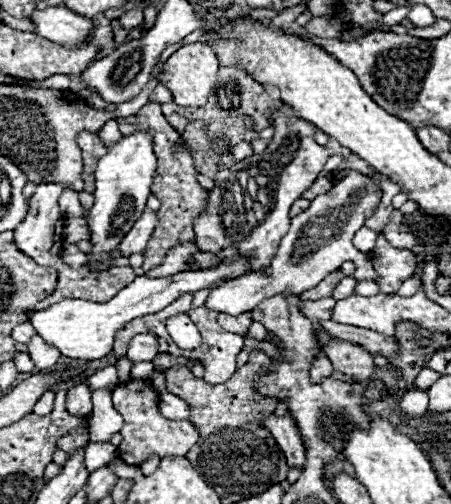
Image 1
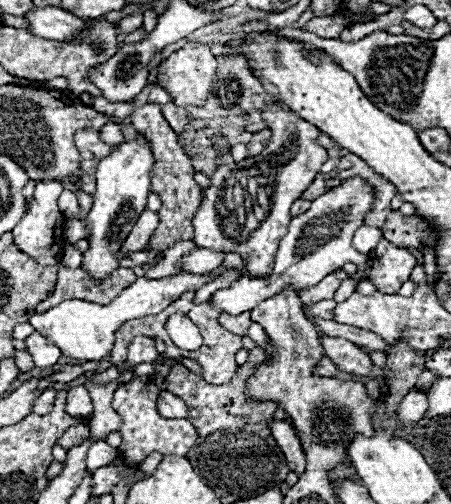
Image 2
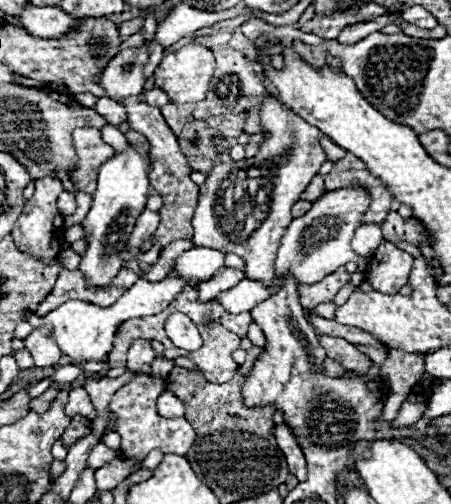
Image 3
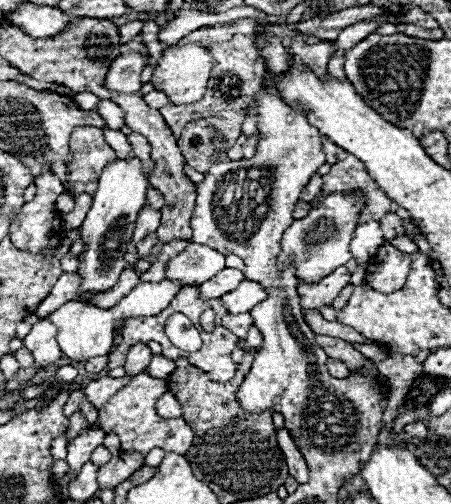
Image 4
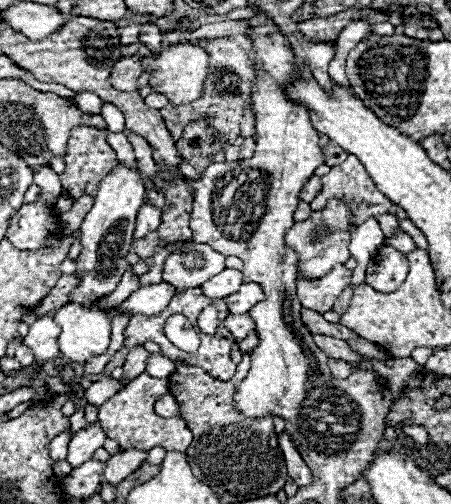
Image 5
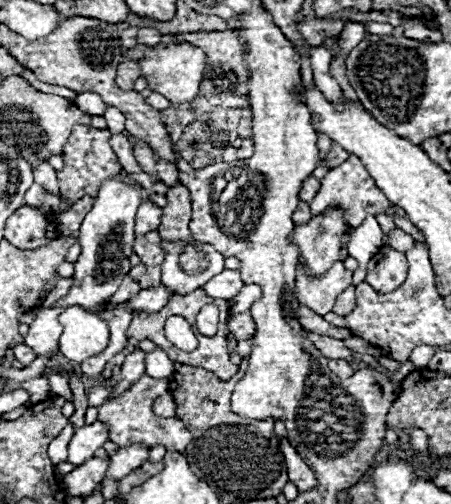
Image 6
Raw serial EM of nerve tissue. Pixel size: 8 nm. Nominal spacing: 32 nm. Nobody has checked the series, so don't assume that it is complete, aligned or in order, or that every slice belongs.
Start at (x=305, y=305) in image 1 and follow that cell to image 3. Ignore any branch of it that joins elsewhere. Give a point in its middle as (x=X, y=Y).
(x=327, y=311)

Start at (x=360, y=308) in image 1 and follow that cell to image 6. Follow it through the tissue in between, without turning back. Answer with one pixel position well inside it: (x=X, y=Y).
(x=414, y=316)

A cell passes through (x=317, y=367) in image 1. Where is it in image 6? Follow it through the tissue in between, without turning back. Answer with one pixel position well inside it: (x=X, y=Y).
(x=342, y=369)

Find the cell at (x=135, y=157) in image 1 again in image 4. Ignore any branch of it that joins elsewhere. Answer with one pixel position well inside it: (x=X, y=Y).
(x=108, y=231)

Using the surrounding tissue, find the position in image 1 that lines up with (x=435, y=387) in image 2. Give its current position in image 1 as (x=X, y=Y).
(x=435, y=387)

